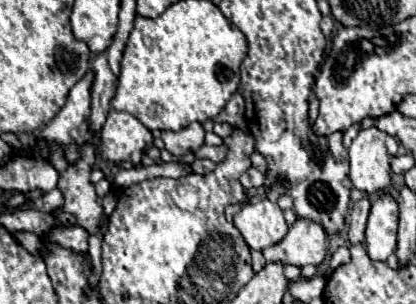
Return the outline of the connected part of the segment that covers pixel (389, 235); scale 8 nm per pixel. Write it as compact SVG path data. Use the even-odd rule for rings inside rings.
M381 194L371 204L365 244L373 260L387 260L397 248L397 214L399 206L391 194Z

